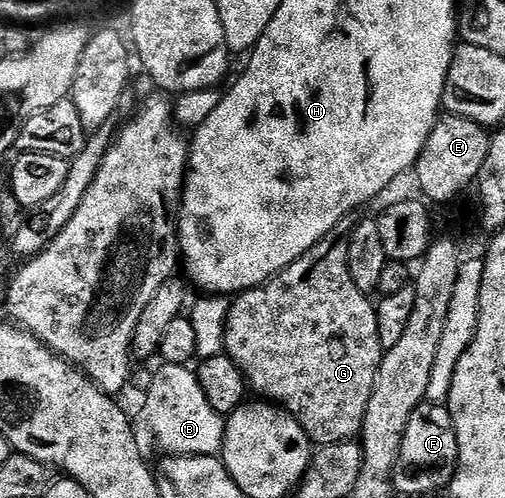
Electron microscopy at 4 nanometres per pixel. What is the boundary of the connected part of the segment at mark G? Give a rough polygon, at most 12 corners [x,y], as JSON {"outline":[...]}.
{"outline":[[328,236],[229,307],[225,353],[318,448],[361,435],[384,353]]}

